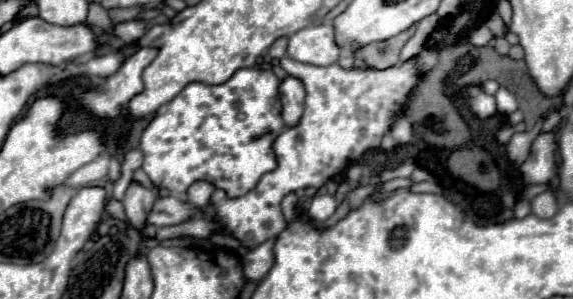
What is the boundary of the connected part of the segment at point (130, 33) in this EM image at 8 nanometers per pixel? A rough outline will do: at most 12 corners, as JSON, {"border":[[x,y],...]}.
{"border":[[131,20],[117,24],[115,36],[135,42],[145,34],[145,22]]}

